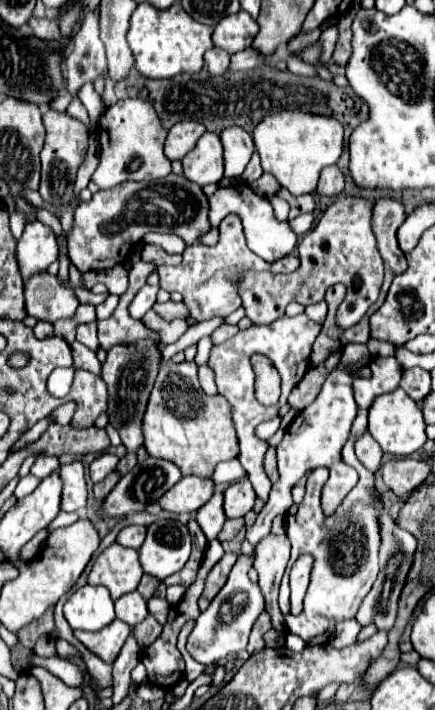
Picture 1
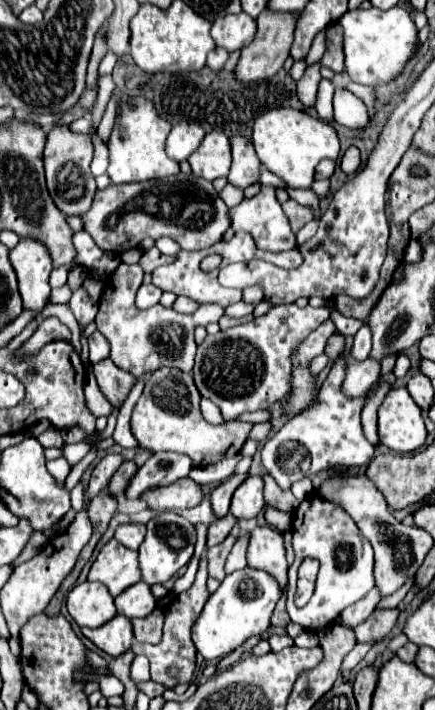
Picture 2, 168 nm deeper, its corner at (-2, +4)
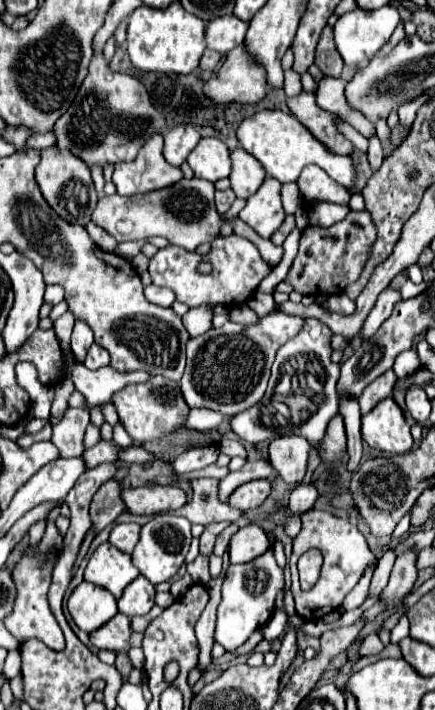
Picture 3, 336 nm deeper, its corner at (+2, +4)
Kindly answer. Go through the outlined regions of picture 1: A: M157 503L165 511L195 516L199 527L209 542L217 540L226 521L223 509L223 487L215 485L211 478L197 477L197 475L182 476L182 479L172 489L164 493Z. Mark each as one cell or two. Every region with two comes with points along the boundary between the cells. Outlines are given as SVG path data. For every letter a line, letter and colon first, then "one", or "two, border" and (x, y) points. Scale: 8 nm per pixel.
A: two, border (217, 486), (207, 501), (195, 515)

